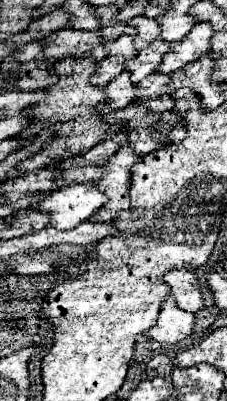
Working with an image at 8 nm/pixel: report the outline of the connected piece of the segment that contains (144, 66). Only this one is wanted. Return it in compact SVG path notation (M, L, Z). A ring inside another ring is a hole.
M153 40L153 42L147 44L145 48L141 48L139 54L137 54L137 58L133 58L133 60L127 62L127 70L131 72L131 82L137 84L137 82L141 82L145 76L153 74L171 46L173 46L171 42Z

